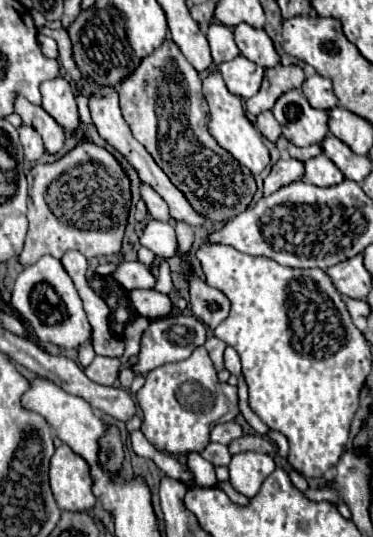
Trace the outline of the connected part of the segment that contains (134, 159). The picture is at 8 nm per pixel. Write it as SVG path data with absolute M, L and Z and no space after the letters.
M95 87L95 95L89 99L89 109L91 109L91 117L93 117L93 123L95 127L99 129L99 135L115 147L115 151L119 151L123 157L129 159L129 163L137 169L139 177L143 183L147 183L149 187L153 187L163 199L165 203L169 205L169 211L171 211L171 217L175 221L183 219L185 223L191 223L191 225L201 225L203 219L199 219L199 215L195 215L195 211L191 211L191 205L187 203L187 199L183 199L183 193L167 179L167 175L161 171L161 167L153 161L153 157L145 151L145 147L131 135L121 111L119 111L119 101L117 101L117 93L111 89L111 87Z

